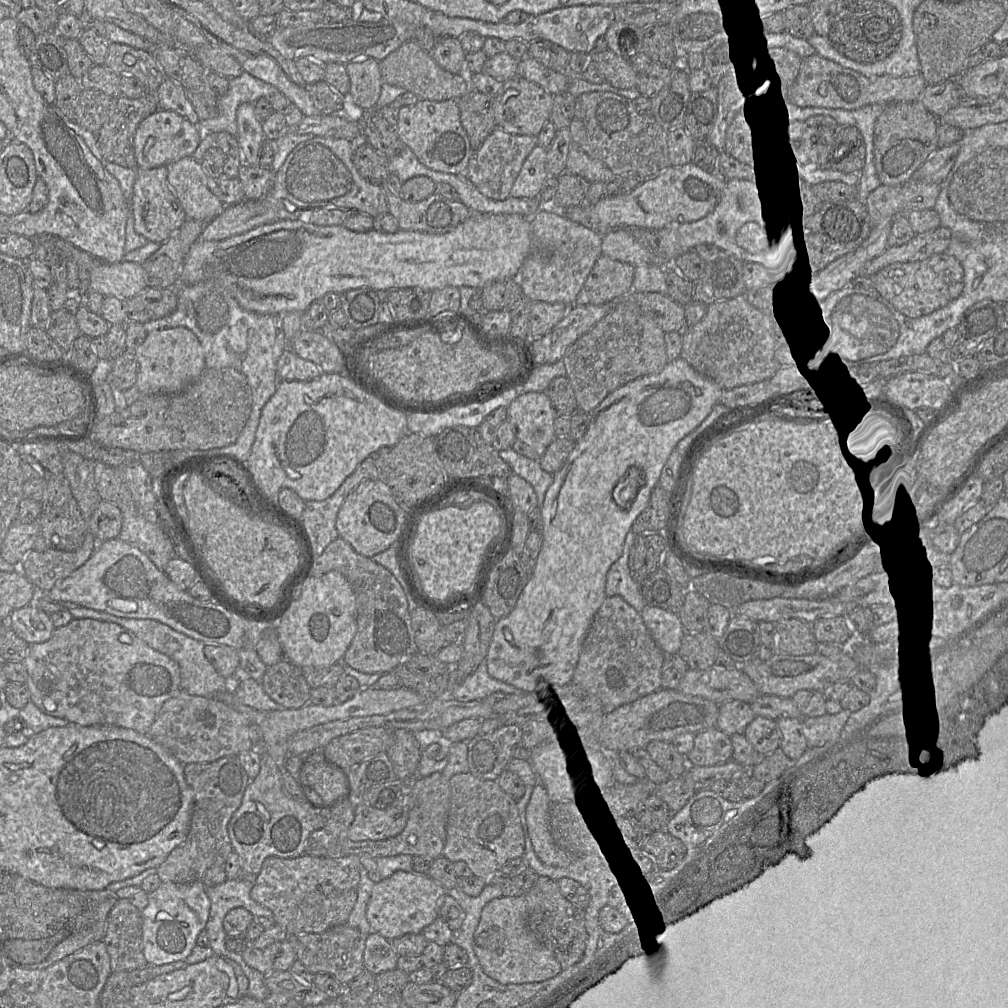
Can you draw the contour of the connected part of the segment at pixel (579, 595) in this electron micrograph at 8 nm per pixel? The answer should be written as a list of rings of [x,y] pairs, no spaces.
[[[679,357],[673,361],[669,361],[658,374],[639,377],[615,389],[608,394],[593,412],[589,413],[590,423],[586,433],[575,443],[575,447],[563,467],[554,474],[553,483],[546,492],[541,507],[543,544],[537,556],[535,568],[520,594],[514,609],[507,616],[497,620],[486,656],[487,670],[491,677],[511,684],[522,691],[533,692],[535,694],[544,694],[550,690],[567,687],[572,684],[583,643],[597,611],[607,597],[605,591],[607,573],[611,565],[622,555],[627,533],[632,529],[636,518],[647,508],[652,490],[659,484],[661,471],[678,442],[703,422],[713,407],[719,402],[723,391],[724,389],[716,382],[697,372],[685,359]]]

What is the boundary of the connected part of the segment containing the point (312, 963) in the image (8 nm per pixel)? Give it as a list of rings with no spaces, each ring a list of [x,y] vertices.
[[[341,924],[322,933],[291,934],[287,940],[295,950],[296,958],[311,973],[327,973],[333,976],[340,984],[346,985],[363,967],[363,953],[366,935],[359,930]]]

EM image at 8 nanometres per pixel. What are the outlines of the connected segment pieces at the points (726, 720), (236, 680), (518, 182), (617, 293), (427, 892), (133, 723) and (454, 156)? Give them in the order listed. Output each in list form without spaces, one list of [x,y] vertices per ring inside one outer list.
[[[737,699],[727,700],[719,706],[716,727],[728,736],[734,733],[743,734],[754,717],[750,703]]]
[[[239,665],[232,676],[225,679],[226,690],[234,693],[238,700],[247,706],[262,711],[281,710],[282,705],[275,702],[262,688],[261,683],[254,680]]]
[[[536,145],[530,152],[510,190],[511,197],[538,197],[545,180],[548,178],[546,171],[546,150]]]
[[[601,255],[588,274],[574,304],[578,306],[609,303],[632,291],[635,267]]]
[[[396,871],[390,877],[375,883],[366,908],[366,916],[371,932],[377,932],[388,940],[409,933],[422,933],[422,930],[438,917],[438,905],[446,890],[432,878],[416,872]]]
[[[91,618],[72,619],[67,625],[54,629],[51,637],[43,643],[29,644],[27,655],[22,661],[27,670],[26,686],[31,701],[45,714],[63,718],[80,726],[117,726],[147,735],[163,703],[180,690],[180,669],[176,661],[149,647],[133,632],[114,622]]]
[[[419,99],[415,104],[403,105],[398,110],[397,135],[428,168],[450,174],[465,173],[472,147],[462,126],[457,99],[432,101]]]

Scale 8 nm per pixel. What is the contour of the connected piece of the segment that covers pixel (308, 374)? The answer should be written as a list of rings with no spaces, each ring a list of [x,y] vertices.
[[[290,348],[284,350],[277,361],[277,375],[279,381],[299,380],[308,381],[323,374],[314,362],[301,358]]]

